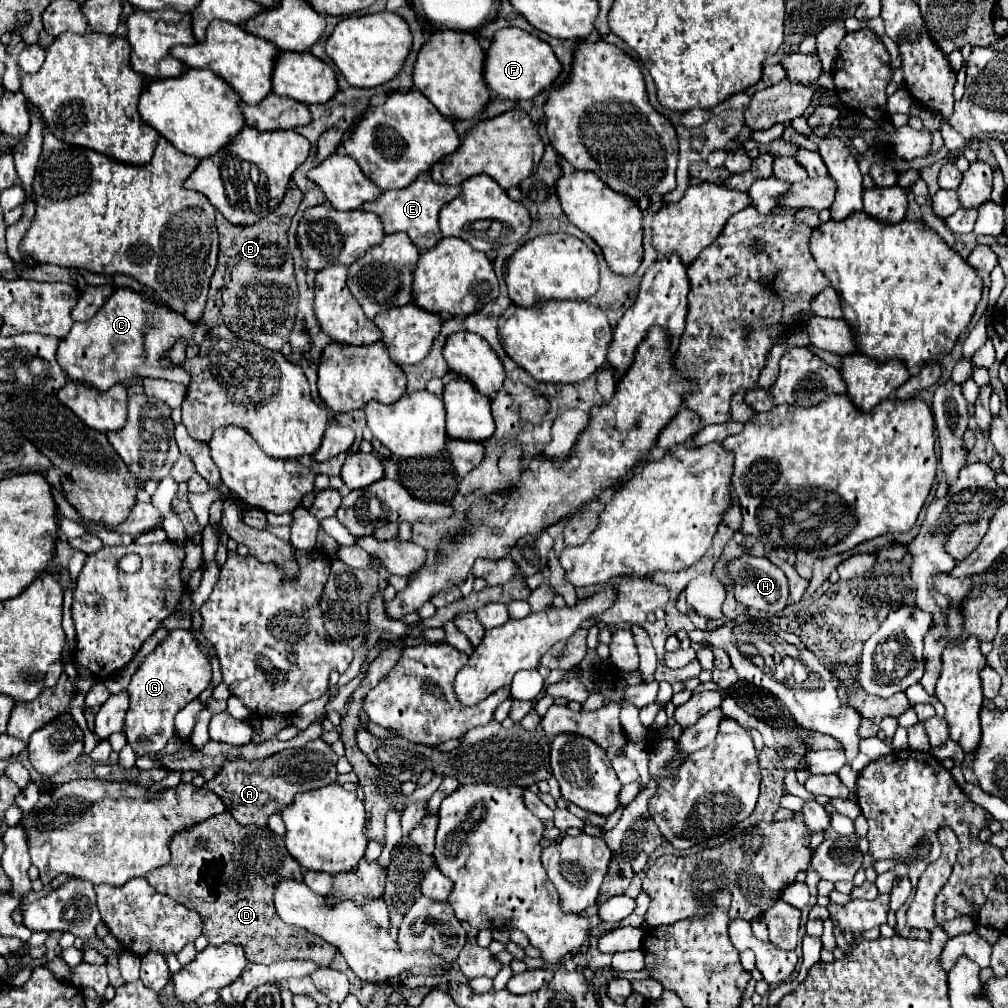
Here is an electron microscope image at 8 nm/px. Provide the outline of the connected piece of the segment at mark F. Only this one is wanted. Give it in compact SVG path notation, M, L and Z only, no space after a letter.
M506 27L496 31L494 41L486 53L484 65L484 79L488 87L504 99L520 101L520 99L534 99L544 89L548 89L562 73L562 63L554 55L552 47L538 39L532 33L526 33L518 27Z

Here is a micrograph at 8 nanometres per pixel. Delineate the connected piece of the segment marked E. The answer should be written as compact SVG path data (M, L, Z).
M420 173L418 179L410 187L398 189L398 191L396 189L384 191L376 201L364 203L362 209L372 211L380 217L380 221L384 225L384 233L404 231L404 233L408 233L408 237L420 251L426 251L426 249L432 249L442 239L442 233L438 229L438 211L442 209L442 205L446 205L448 201L452 201L458 195L460 195L460 187L436 183L430 177L430 173Z

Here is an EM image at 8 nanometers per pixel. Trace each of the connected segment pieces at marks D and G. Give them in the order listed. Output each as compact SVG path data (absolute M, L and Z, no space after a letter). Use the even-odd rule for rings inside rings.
M224 811L200 825L194 825L184 833L174 835L170 851L172 861L162 869L148 873L146 879L160 893L166 893L168 897L186 905L188 909L200 911L200 915L204 917L202 933L208 937L208 943L240 945L244 949L244 957L248 957L250 963L270 965L282 959L310 959L318 965L330 965L336 953L332 945L320 941L320 937L312 937L312 933L300 933L300 929L286 927L282 925L280 917L276 917L276 909L272 905L272 885L276 885L280 877L296 877L296 881L302 881L300 863L296 863L288 853L284 837L276 837L276 833L272 833L268 827L240 825L230 813Z
M188 629L168 631L166 639L142 661L128 685L130 709L126 713L124 733L136 755L158 755L174 737L174 715L192 699L196 699L212 679L212 667L196 637Z

